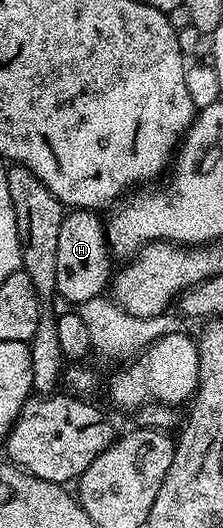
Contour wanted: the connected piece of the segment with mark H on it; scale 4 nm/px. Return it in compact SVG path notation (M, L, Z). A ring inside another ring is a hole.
M72 210L65 215L58 230L58 278L55 295L77 306L101 295L114 275L114 257L108 247L106 224L95 211ZM104 288L104 289L103 289Z

